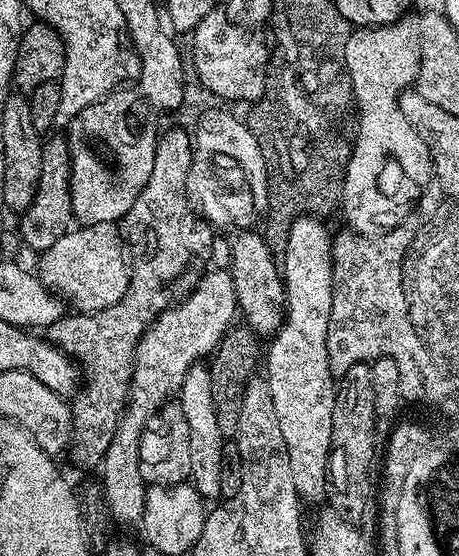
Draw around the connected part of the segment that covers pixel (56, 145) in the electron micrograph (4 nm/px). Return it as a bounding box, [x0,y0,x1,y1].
[20,136,73,251]

